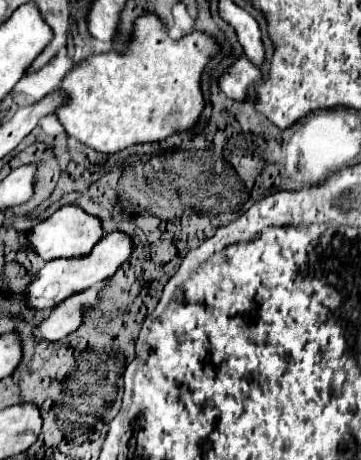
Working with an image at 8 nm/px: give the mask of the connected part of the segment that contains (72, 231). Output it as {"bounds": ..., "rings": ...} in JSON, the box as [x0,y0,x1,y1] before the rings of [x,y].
{"bounds":[29,204,103,260],"rings":[[[67,204],[59,208],[53,216],[49,216],[45,222],[37,224],[29,232],[29,244],[31,248],[45,260],[55,260],[55,258],[83,258],[91,252],[91,248],[103,238],[103,226],[97,216],[87,214],[83,208],[75,204]]]}

